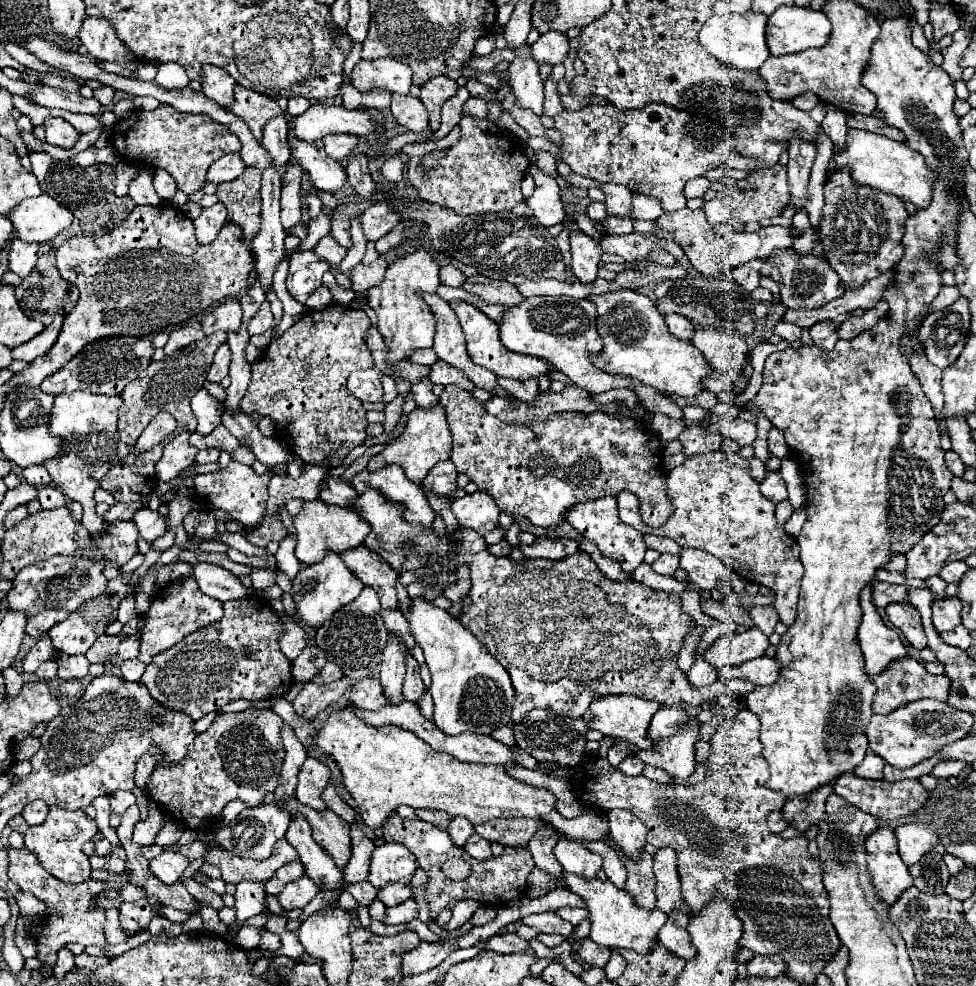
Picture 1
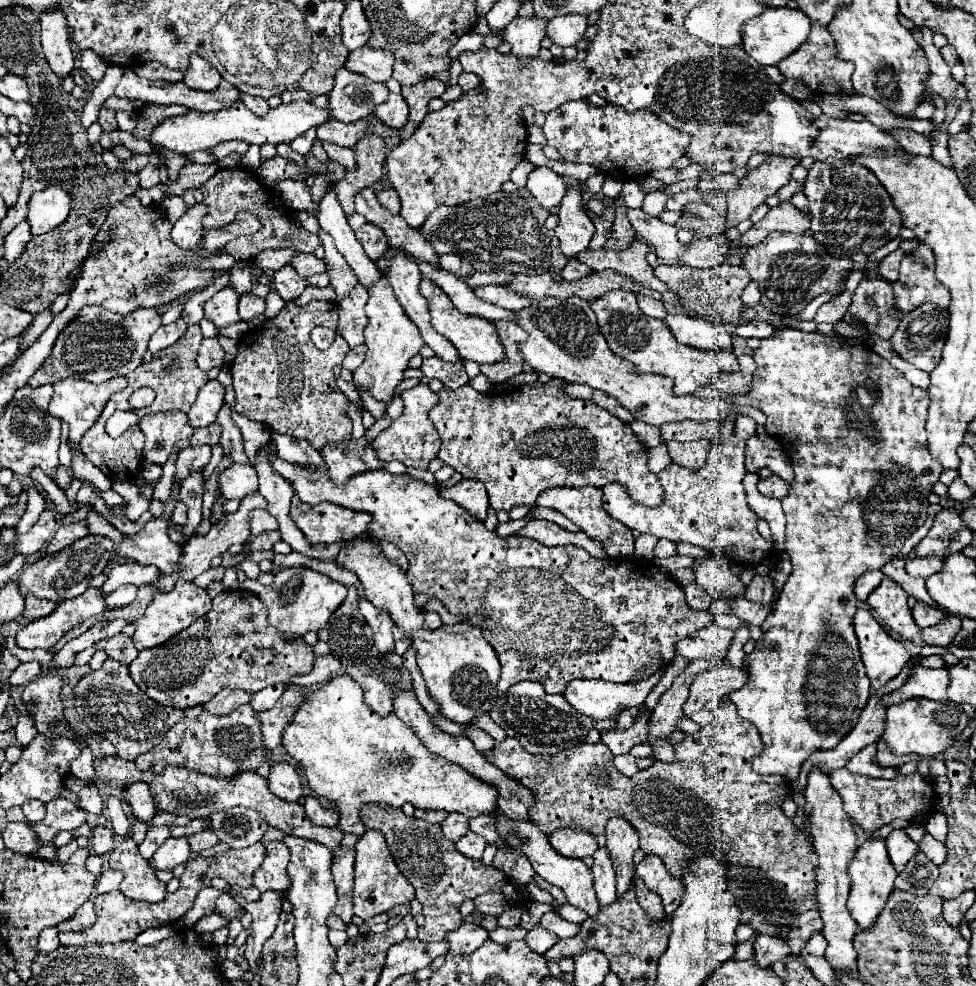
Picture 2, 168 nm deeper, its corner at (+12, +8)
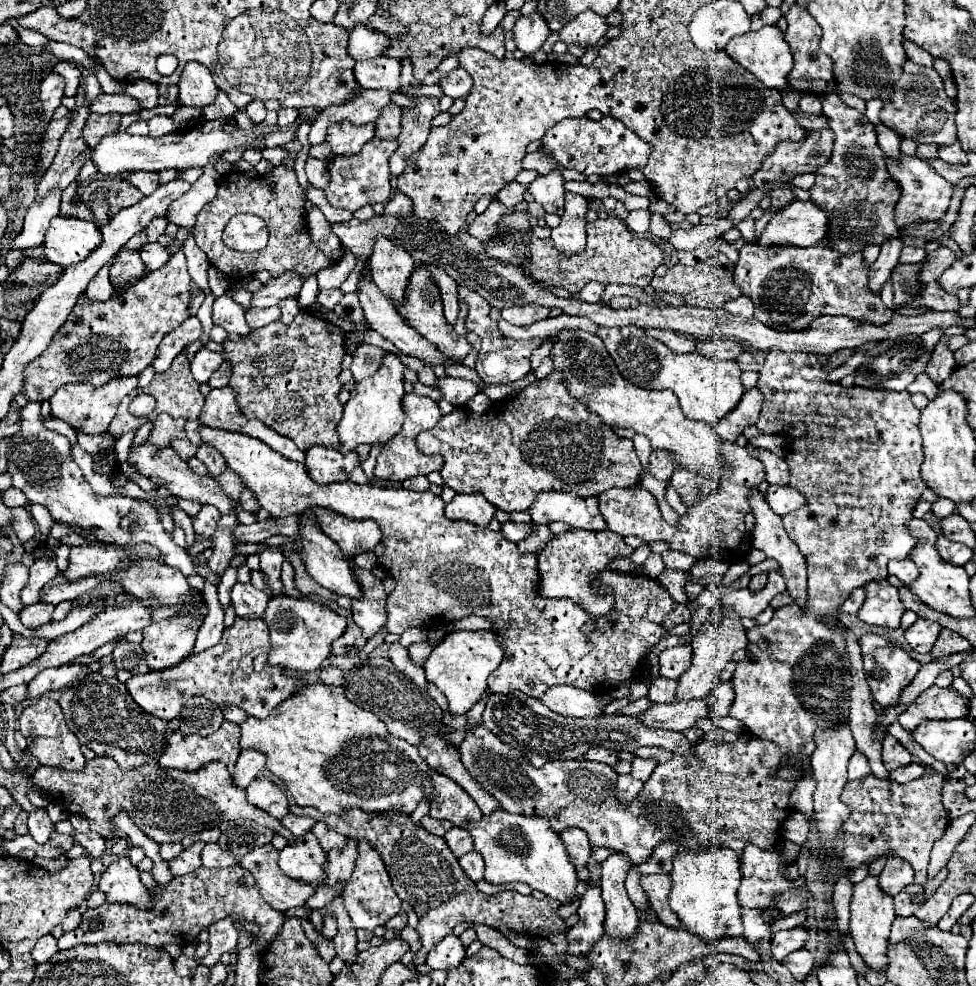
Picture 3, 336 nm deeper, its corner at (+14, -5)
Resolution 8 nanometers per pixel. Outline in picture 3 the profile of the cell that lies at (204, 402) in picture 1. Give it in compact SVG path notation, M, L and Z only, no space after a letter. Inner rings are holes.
M228 386L226 388L210 390L198 420L200 420L202 426L210 426L210 428L220 428L220 430L228 430L228 432L240 432L240 434L254 436L254 438L258 438L260 442L268 444L272 450L276 450L280 456L284 456L288 460L306 462L306 454L302 450L298 450L296 444L290 438L280 436L278 432L270 430L262 422L246 420L238 412L234 392Z

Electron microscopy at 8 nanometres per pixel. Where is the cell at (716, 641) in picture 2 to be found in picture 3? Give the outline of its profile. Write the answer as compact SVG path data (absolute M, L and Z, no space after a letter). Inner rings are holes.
M680 644L674 648L666 648L658 658L660 658L660 676L676 680L690 668L692 646Z

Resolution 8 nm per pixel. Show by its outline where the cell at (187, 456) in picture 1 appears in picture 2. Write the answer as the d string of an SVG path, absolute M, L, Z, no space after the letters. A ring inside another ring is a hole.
M154 413L138 421L146 441L144 441L144 459L156 465L164 465L172 453L172 447L180 439L188 439L194 433L194 427L188 421L186 413Z

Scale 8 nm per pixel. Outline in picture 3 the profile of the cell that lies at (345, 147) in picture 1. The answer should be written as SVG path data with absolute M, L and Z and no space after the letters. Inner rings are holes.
M342 122L342 126L330 126L326 134L326 142L334 154L352 156L362 150L362 146L374 138L374 124L370 126L350 126L350 122Z

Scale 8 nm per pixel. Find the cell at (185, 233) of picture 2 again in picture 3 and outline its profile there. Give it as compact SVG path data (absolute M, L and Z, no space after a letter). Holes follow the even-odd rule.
M178 250L164 268L150 272L146 280L136 282L124 296L106 302L86 302L80 296L50 346L26 366L22 394L26 400L44 402L64 384L88 382L92 386L104 386L114 378L138 376L154 360L162 338L190 316L190 290L186 256Z

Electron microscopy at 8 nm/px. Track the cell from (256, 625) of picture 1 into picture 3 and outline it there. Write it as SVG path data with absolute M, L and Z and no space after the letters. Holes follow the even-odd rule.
M236 618L236 622L224 630L216 646L190 654L180 664L166 670L136 674L126 682L126 688L140 708L164 720L176 718L192 696L204 696L222 710L238 706L248 716L266 718L280 702L298 692L302 684L306 686L306 682L288 676L282 666L270 666L268 650L266 622L262 618Z

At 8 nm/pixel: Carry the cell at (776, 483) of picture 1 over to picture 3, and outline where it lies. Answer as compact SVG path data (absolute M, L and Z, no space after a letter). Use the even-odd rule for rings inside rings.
M770 486L766 492L766 502L778 516L784 516L798 510L806 500L798 490L790 486Z

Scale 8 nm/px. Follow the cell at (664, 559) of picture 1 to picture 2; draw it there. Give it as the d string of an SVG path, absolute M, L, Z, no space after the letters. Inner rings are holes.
M660 539L656 549L654 549L654 555L656 557L672 557L672 555L676 555L676 543L672 543L668 539Z

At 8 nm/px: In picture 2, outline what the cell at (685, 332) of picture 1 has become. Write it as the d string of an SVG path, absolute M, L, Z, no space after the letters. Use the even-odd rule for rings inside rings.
M634 293L634 295L636 295L636 301L638 301L638 307L642 309L644 315L650 315L650 317L656 317L656 319L662 319L666 315L664 303L660 299L654 299L654 297L648 297L648 295L642 295L642 293Z

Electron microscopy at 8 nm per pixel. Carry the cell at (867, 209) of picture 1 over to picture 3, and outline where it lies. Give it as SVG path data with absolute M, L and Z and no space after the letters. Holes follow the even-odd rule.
M836 90L822 96L822 112L830 118L832 132L836 134L834 152L816 172L818 182L808 192L810 202L828 214L828 234L824 244L840 254L854 254L862 252L870 244L882 246L884 240L900 238L894 222L898 190L894 190L894 182L890 182L890 178L886 178L886 170L882 170L884 152L876 144L874 126L862 112L844 106Z

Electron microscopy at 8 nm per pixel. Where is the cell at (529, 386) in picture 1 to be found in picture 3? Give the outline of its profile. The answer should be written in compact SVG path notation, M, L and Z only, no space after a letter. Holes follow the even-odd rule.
M458 286L458 300L468 304L466 328L482 338L482 348L480 348L480 354L476 360L476 372L482 378L482 382L484 384L510 384L510 382L526 376L530 372L530 354L542 344L542 340L540 338L510 340L510 338L502 336L498 330L498 324L494 320L490 320L490 316L488 316L490 304L486 302L486 298L482 298L480 294L476 294L474 290L470 290L466 286Z

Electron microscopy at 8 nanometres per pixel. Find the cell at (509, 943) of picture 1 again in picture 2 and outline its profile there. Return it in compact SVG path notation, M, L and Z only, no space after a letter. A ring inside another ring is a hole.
M462 923L458 929L450 931L444 941L450 945L450 951L456 955L474 953L488 939L488 931L476 923Z

